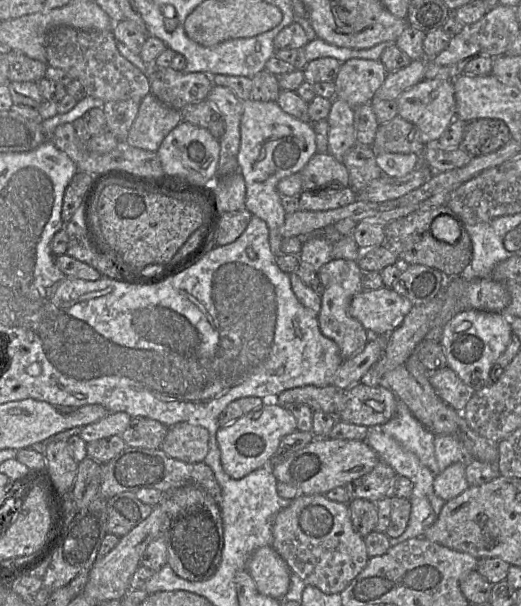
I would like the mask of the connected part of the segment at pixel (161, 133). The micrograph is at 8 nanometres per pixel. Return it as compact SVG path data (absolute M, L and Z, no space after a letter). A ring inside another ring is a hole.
M150 92L141 101L125 142L156 153L164 138L182 121L179 111L162 103Z

